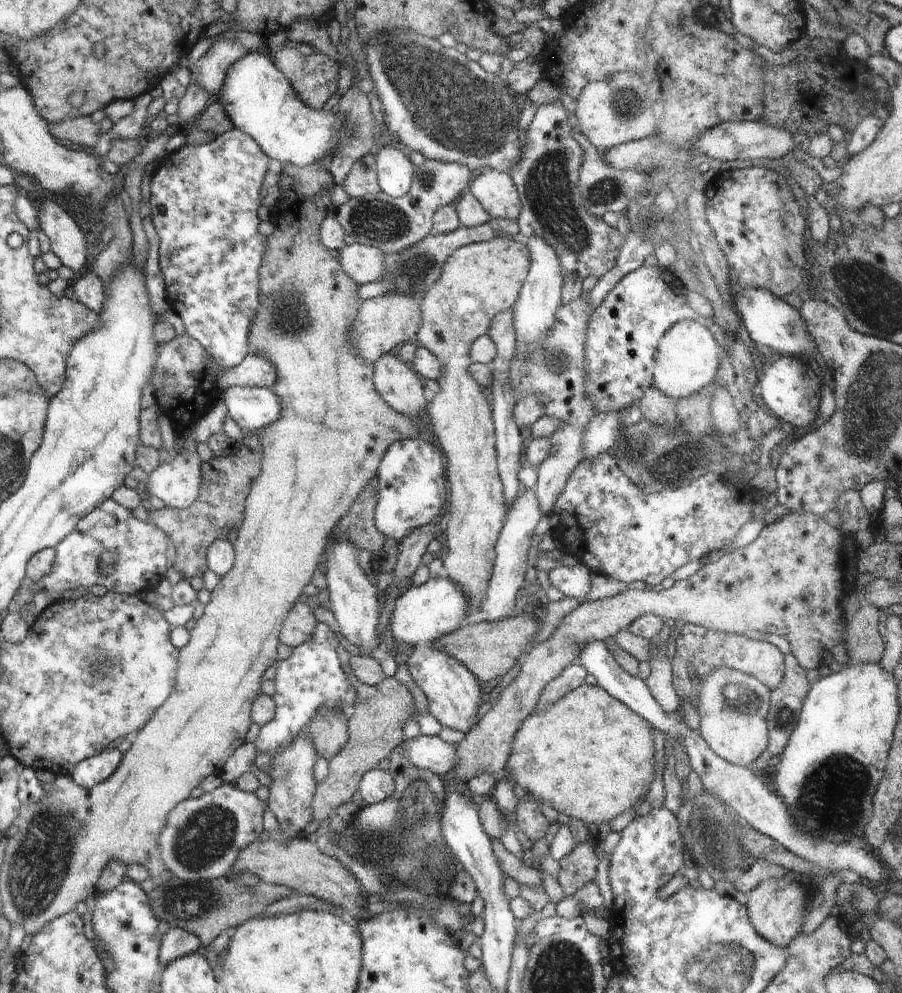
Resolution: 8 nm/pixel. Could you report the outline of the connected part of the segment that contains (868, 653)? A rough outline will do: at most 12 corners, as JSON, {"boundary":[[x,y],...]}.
{"boundary":[[863,604],[847,621],[850,663],[880,664],[884,618]]}

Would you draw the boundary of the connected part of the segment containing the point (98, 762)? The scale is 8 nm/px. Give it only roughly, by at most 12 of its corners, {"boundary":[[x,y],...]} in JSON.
{"boundary":[[118,748],[78,763],[70,776],[84,788],[113,775],[124,754]]}

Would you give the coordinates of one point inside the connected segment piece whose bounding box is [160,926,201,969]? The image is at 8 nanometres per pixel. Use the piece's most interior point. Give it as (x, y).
(176, 942)

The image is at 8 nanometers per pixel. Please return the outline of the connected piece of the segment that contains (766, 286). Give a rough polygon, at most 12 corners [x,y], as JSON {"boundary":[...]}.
{"boundary":[[720,171],[706,221],[744,288],[803,287],[807,220],[782,175]]}

